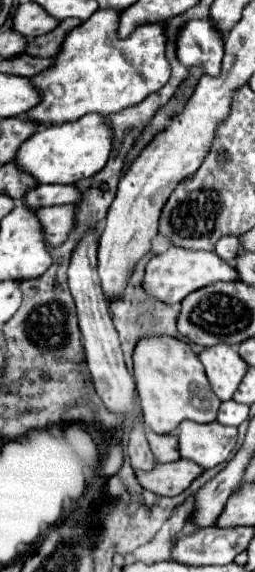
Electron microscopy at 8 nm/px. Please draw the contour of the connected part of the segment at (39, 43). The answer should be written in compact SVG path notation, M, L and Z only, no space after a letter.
M63 19L63 21L59 21L59 25L53 31L49 31L47 35L31 39L25 47L25 53L31 55L31 57L55 57L63 39L65 39L65 35L67 35L67 31L71 31L79 23L81 23L81 19Z

